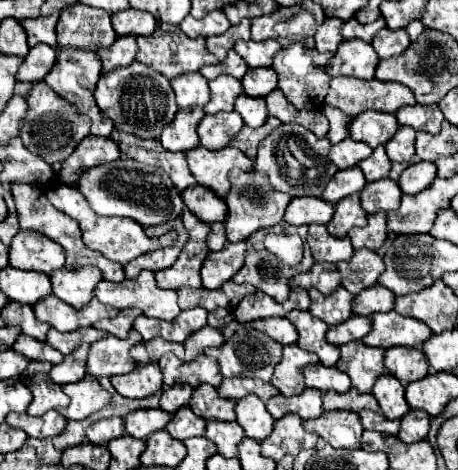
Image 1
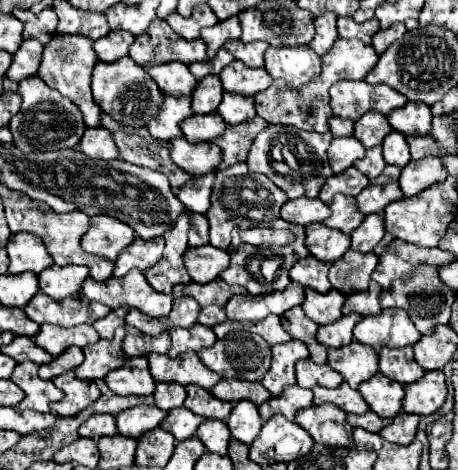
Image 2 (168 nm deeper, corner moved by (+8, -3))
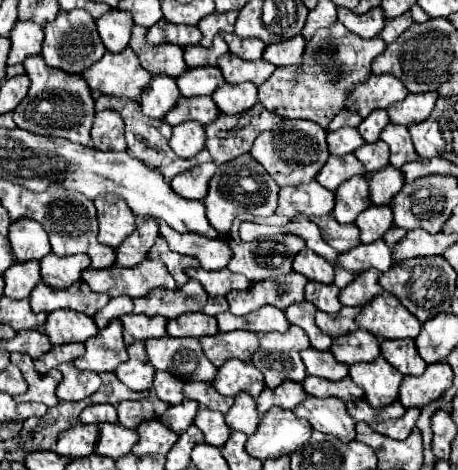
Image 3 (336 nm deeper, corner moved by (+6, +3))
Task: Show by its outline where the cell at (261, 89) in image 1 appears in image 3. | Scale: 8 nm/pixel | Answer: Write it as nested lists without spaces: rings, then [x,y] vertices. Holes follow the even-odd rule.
[[[224,54],[218,60],[218,68],[224,74],[224,80],[228,84],[240,84],[240,82],[254,82],[256,86],[260,86],[262,82],[266,82],[266,78],[270,78],[270,74],[276,70],[274,64],[266,62],[264,58],[248,62],[238,58],[236,54]]]

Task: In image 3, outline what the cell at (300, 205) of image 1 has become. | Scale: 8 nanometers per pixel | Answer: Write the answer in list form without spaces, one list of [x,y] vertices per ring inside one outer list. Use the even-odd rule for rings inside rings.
[[[318,182],[280,188],[276,214],[288,216],[288,218],[294,218],[298,214],[326,216],[332,210],[334,210],[334,192],[326,190]]]

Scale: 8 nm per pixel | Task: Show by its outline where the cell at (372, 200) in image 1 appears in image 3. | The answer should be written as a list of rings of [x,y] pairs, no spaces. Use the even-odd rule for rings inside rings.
[[[386,166],[378,172],[374,172],[372,178],[368,180],[372,204],[376,204],[376,206],[390,204],[390,200],[394,198],[394,194],[398,194],[402,190],[402,186],[404,186],[402,170],[394,168],[394,166]]]

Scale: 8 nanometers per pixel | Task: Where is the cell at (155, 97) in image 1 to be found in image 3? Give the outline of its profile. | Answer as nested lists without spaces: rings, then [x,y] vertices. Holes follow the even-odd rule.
[[[124,48],[120,54],[106,52],[94,66],[84,74],[90,88],[106,96],[124,96],[136,100],[142,90],[150,84],[150,74],[140,66],[138,56],[132,48]]]

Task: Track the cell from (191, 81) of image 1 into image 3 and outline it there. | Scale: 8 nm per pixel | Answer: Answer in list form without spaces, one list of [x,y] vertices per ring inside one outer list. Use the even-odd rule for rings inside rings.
[[[134,26],[132,28],[132,38],[130,38],[130,48],[138,54],[140,66],[148,70],[152,76],[166,74],[170,78],[182,76],[184,70],[188,70],[184,62],[184,50],[176,44],[162,44],[162,46],[150,46],[146,42],[146,28]]]

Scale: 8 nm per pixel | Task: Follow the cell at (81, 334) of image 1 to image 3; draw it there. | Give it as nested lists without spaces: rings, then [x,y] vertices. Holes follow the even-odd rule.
[[[54,310],[48,314],[44,332],[52,344],[68,344],[86,342],[88,338],[98,334],[98,328],[86,314],[78,314],[74,310]]]

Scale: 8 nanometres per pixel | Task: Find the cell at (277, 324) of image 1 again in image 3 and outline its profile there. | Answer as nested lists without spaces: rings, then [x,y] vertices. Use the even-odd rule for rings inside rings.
[[[262,306],[254,310],[254,314],[246,316],[234,316],[230,312],[222,312],[216,316],[216,320],[220,332],[250,330],[256,334],[268,334],[268,332],[286,332],[290,328],[284,312],[274,306]]]

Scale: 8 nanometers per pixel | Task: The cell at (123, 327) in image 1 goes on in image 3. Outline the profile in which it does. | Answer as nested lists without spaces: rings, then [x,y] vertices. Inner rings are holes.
[[[114,298],[110,300],[96,316],[94,316],[94,322],[98,328],[102,326],[108,326],[110,320],[114,318],[120,318],[124,314],[130,314],[132,312],[132,300],[130,298]]]

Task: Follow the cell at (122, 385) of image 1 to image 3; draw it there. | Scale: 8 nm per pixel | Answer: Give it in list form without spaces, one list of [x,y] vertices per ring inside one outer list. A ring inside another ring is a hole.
[[[134,342],[128,346],[128,360],[116,368],[116,376],[130,390],[148,390],[154,384],[156,370],[146,358],[144,342]]]

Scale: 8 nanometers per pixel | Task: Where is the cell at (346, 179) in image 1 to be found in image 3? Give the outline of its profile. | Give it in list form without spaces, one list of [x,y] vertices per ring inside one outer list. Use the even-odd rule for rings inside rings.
[[[346,154],[342,158],[330,156],[326,166],[316,176],[316,182],[334,192],[342,182],[346,182],[346,180],[350,180],[354,176],[364,176],[364,174],[366,174],[366,170],[364,170],[362,162],[354,154]]]

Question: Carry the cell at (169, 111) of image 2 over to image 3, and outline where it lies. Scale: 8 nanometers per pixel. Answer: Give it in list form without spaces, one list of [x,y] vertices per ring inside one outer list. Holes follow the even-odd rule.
[[[154,76],[150,80],[150,86],[146,86],[146,90],[140,96],[140,106],[148,118],[162,120],[178,104],[178,98],[180,90],[174,78]]]

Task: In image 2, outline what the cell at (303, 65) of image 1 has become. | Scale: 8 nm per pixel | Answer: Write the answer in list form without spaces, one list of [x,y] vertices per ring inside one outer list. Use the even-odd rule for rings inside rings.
[[[290,46],[290,48],[268,48],[266,50],[266,70],[272,78],[284,78],[292,88],[310,82],[320,74],[320,56],[312,52],[310,46]]]

